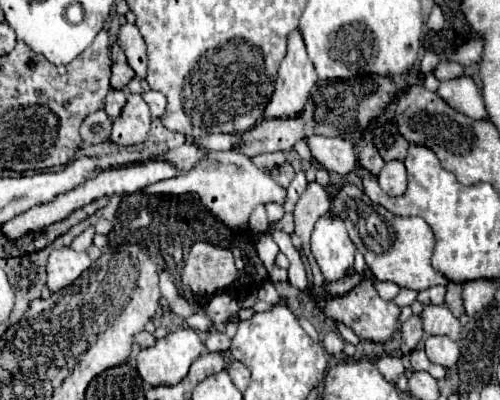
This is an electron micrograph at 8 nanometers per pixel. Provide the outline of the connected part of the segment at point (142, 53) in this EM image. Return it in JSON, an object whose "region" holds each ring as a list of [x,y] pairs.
{"region":[[[134,24],[120,26],[118,44],[122,46],[128,58],[128,64],[132,66],[136,76],[144,78],[146,76],[146,48],[144,48],[144,38],[140,36],[140,30]]]}

